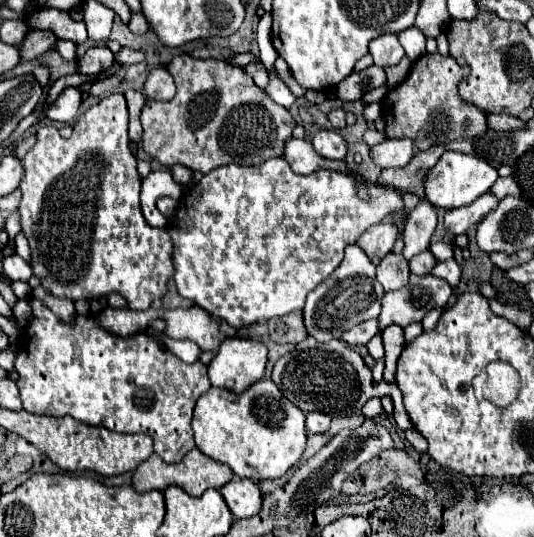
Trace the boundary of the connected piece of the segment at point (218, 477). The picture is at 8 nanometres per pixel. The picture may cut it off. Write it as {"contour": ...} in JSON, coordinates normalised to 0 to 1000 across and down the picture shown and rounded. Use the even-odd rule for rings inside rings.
{"contour":[[[361,834],[358,845],[350,845],[339,860],[331,864],[313,864],[309,857],[301,857],[294,845],[287,845],[279,857],[272,857],[253,879],[249,879],[249,909],[257,916],[279,916],[279,912],[313,912],[316,905],[335,905],[343,909],[354,924],[376,924],[384,912],[403,909],[410,912],[414,905],[421,905],[425,898],[433,898],[436,890],[436,875],[429,875],[429,868],[395,857],[391,849],[384,849],[376,838]]]}

